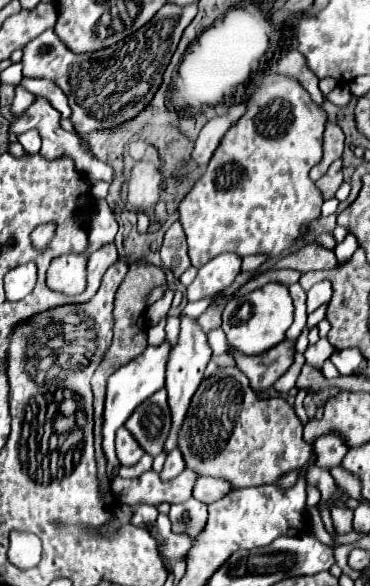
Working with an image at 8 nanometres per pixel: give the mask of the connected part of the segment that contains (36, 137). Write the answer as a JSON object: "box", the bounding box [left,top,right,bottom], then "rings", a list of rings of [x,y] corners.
{"box":[17,130,41,154],"rings":[[[29,130],[17,137],[19,143],[29,154],[38,153],[41,148],[41,138],[37,130]]]}

